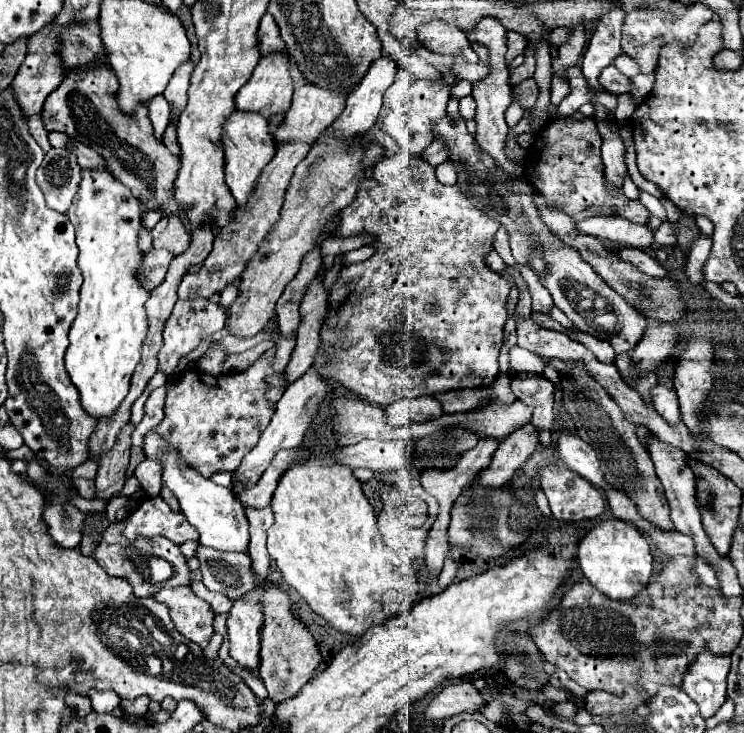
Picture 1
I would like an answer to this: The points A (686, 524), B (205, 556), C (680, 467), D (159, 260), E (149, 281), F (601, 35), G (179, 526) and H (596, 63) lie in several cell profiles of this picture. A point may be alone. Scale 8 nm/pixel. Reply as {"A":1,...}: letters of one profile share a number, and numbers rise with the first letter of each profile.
{"A":1,"B":2,"C":1,"D":3,"E":3,"F":4,"G":5,"H":4}

